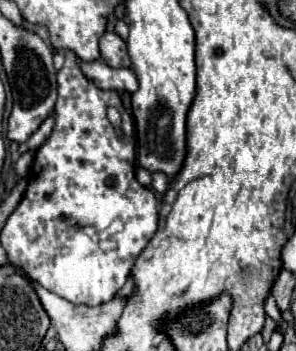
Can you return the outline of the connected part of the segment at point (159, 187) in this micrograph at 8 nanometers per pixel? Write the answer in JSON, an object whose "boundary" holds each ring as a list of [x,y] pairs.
{"boundary":[[[152,172],[152,188],[160,194],[164,194],[168,190],[168,182],[170,178],[166,174],[160,174],[160,172]]]}

